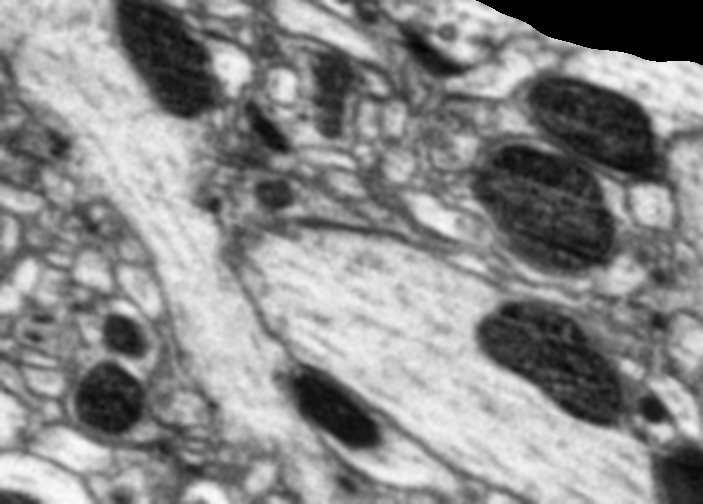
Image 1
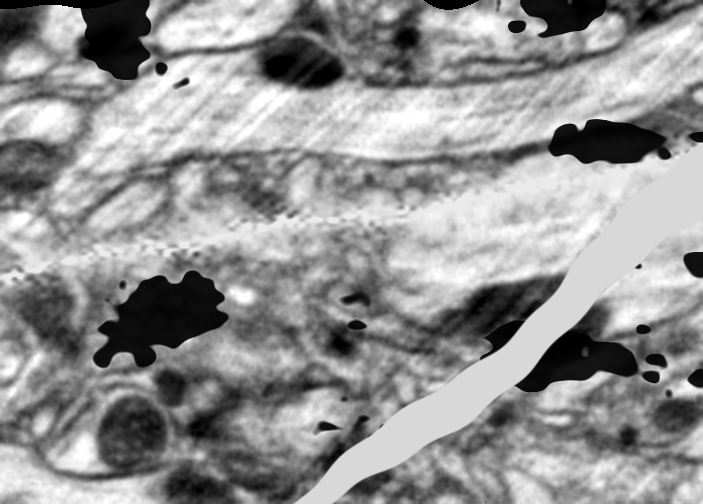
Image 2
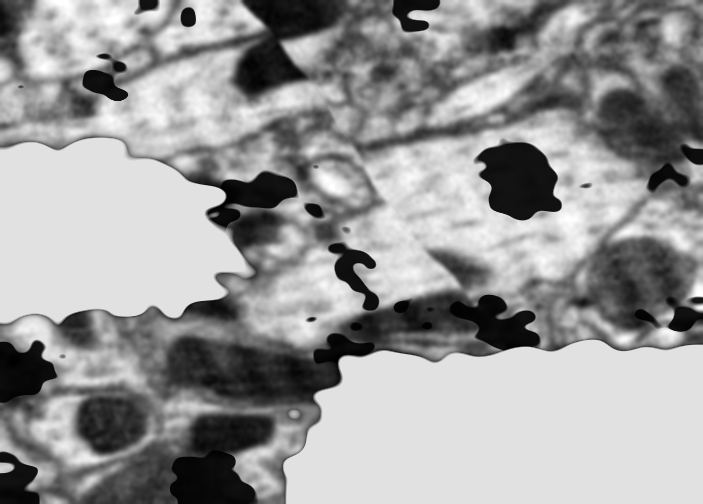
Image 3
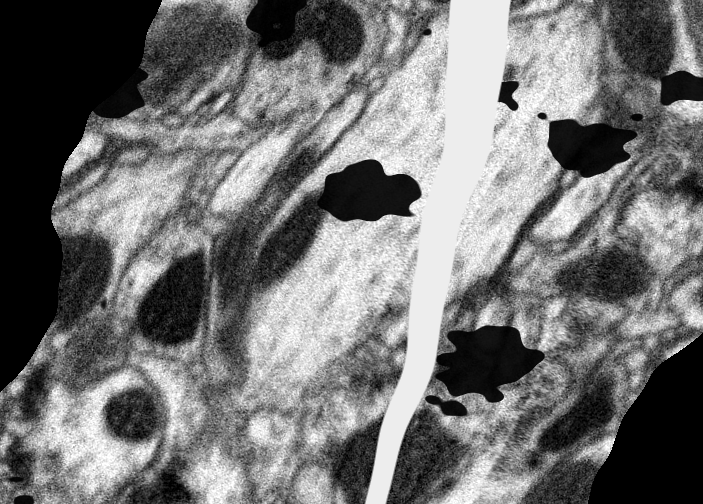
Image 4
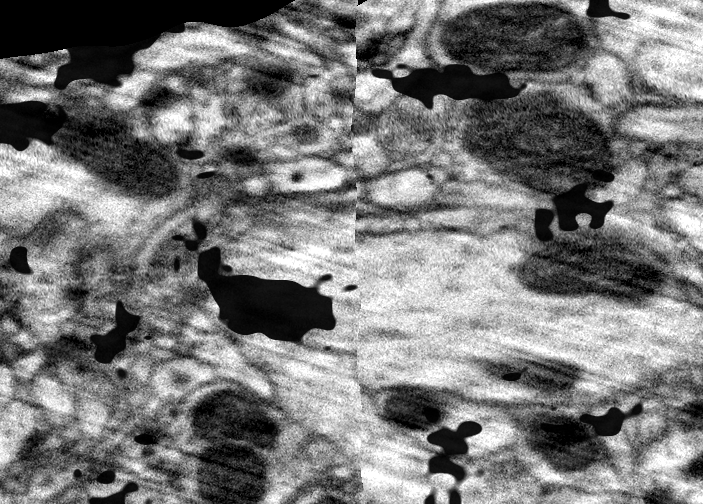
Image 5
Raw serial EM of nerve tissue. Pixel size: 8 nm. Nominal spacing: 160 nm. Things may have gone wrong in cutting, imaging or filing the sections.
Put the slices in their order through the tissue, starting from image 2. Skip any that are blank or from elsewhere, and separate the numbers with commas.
2, 3, 4, 5, 1

